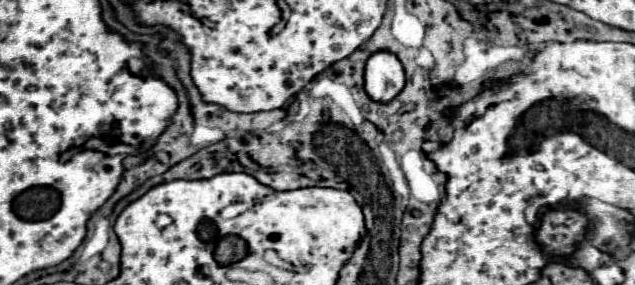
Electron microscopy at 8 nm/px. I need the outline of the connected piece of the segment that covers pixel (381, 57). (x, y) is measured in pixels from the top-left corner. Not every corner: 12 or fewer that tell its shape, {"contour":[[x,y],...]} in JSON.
{"contour":[[380,50],[366,62],[366,92],[388,102],[404,88],[396,54]]}

